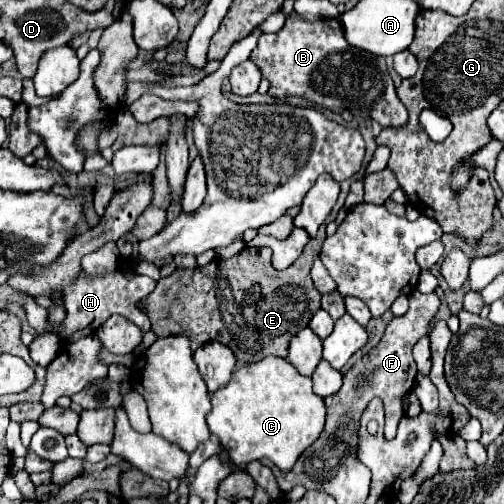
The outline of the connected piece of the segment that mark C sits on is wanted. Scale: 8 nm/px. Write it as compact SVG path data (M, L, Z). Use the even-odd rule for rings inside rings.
M266 357L234 371L230 383L212 395L208 429L226 447L236 465L248 465L254 459L270 459L282 471L290 471L298 457L320 437L326 421L322 397L334 395L342 387L342 373L322 361L310 377L304 377L288 359Z

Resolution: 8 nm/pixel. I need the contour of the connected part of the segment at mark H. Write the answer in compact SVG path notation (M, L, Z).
M82 273L78 277L78 281L70 287L64 289L62 301L64 301L64 309L66 309L66 319L64 319L64 327L62 333L68 341L78 341L86 335L92 335L110 315L118 313L124 315L126 319L130 319L132 323L136 323L142 331L148 331L150 319L136 307L140 299L144 299L146 295L150 295L156 289L156 281L150 277L140 277L140 275L124 275L124 273L108 273L104 277L96 277L96 279L86 279Z

